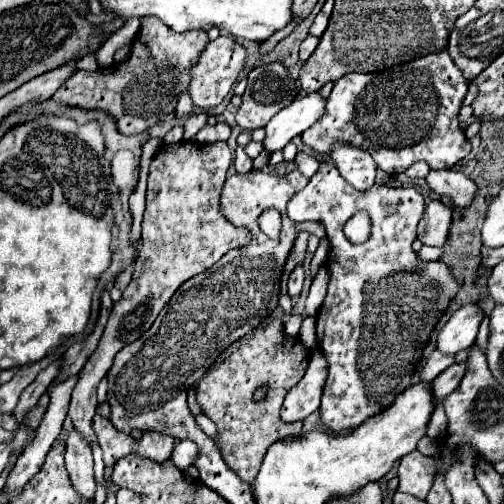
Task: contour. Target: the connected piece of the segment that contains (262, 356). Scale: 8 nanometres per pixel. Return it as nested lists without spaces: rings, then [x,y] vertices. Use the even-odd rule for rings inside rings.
[[[272,319],[264,329],[256,329],[248,341],[214,367],[210,377],[206,373],[204,379],[200,379],[196,401],[202,407],[202,413],[216,423],[218,449],[224,461],[244,483],[252,483],[260,469],[262,457],[274,441],[300,435],[302,423],[284,423],[280,419],[280,407],[284,395],[304,377],[308,359],[310,351],[300,337],[286,335],[284,323]],[[260,387],[266,387],[266,395],[256,401],[254,393]]]

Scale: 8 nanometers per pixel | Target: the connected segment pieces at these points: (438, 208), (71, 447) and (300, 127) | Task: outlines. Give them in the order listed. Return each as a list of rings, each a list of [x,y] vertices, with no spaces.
[[[432,201],[426,205],[426,211],[418,223],[418,239],[424,245],[444,247],[450,223],[452,223],[452,209],[444,207],[442,201]]]
[[[76,429],[68,431],[64,459],[66,459],[66,469],[70,473],[74,489],[84,497],[92,497],[96,491],[92,449],[88,443],[84,443],[84,437]]]
[[[308,93],[300,99],[296,99],[292,105],[284,107],[278,115],[272,117],[272,121],[264,127],[264,151],[270,155],[274,151],[284,149],[296,135],[302,135],[308,127],[312,127],[324,113],[326,101],[320,97],[320,93]]]

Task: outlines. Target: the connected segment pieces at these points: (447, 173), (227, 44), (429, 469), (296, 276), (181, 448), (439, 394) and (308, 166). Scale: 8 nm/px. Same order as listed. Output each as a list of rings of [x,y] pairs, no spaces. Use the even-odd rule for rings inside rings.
[[[456,169],[430,171],[426,177],[426,185],[436,197],[450,197],[456,207],[468,207],[476,193],[476,183]]]
[[[220,35],[218,39],[210,41],[208,47],[204,47],[200,59],[190,69],[188,93],[192,97],[192,103],[200,109],[208,109],[222,103],[222,99],[228,95],[228,91],[236,83],[238,73],[244,69],[244,63],[246,63],[244,47],[238,45],[230,35]]]
[[[412,451],[404,455],[398,465],[398,479],[400,491],[410,493],[418,499],[426,499],[436,473],[436,461],[432,457],[422,455],[420,451]]]
[[[296,265],[294,271],[290,273],[290,279],[288,279],[290,297],[296,297],[302,291],[302,285],[304,285],[304,269],[302,269],[302,265]]]
[[[178,441],[176,443],[176,447],[174,447],[174,451],[172,451],[172,461],[174,461],[174,465],[178,467],[178,469],[188,469],[192,463],[194,463],[194,459],[196,459],[196,445],[192,443],[192,441]]]
[[[454,363],[446,371],[442,371],[442,375],[438,375],[430,383],[430,389],[434,391],[434,401],[440,401],[446,395],[450,395],[458,387],[462,375],[464,375],[464,363]]]
[[[298,153],[296,155],[296,165],[298,165],[298,171],[302,173],[302,175],[306,175],[306,177],[310,177],[310,175],[314,175],[316,171],[318,171],[318,161],[312,157],[312,155],[308,155],[308,153]]]

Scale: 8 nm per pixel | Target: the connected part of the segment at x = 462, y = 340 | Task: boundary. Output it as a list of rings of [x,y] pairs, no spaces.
[[[474,303],[460,307],[452,313],[448,323],[438,333],[438,351],[444,355],[456,355],[462,349],[472,347],[482,321],[482,309]]]

